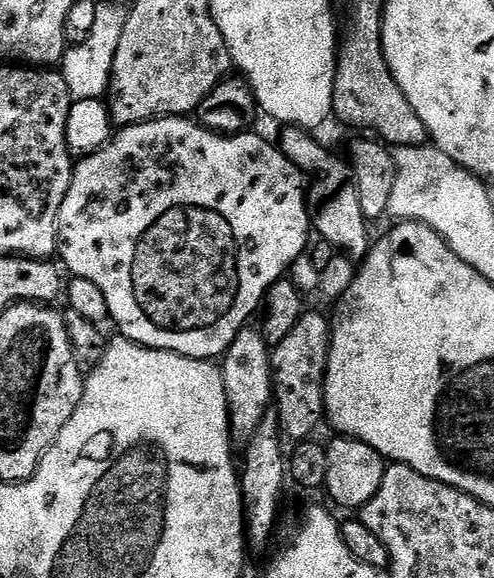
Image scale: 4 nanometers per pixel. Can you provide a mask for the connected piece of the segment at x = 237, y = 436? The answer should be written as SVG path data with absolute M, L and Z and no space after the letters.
M246 328L231 340L227 352L220 359L219 369L223 376L223 388L227 396L229 436L234 443L244 444L255 436L259 424L270 413L273 401L273 360L271 347L261 335L260 329Z

